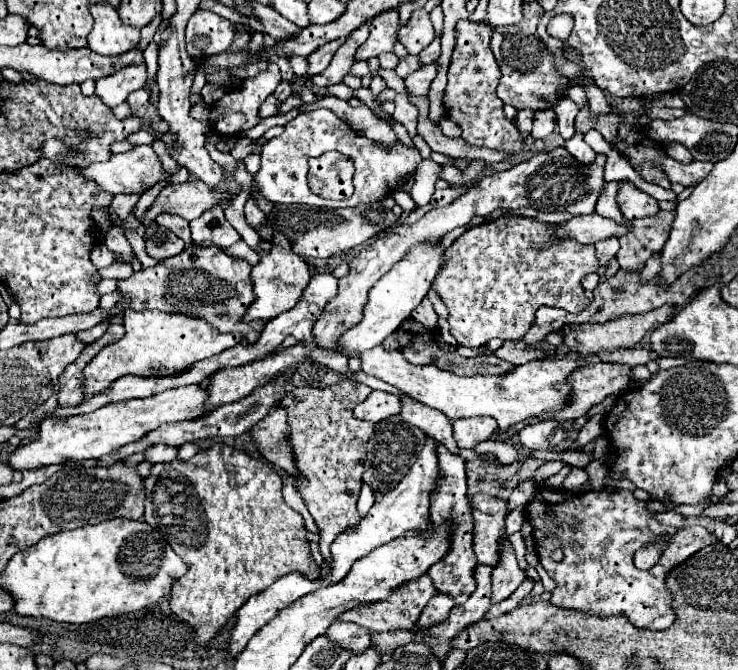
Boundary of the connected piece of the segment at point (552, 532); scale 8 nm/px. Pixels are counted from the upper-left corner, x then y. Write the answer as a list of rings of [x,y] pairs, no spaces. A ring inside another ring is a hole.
[[[547,485],[537,487],[535,495],[531,497],[531,501],[525,507],[525,517],[533,525],[533,539],[535,539],[535,549],[537,549],[539,561],[541,561],[543,569],[549,573],[549,577],[557,583],[553,597],[551,597],[551,603],[555,607],[577,609],[577,611],[583,611],[587,615],[599,615],[599,617],[625,615],[629,619],[629,623],[635,625],[637,629],[651,629],[651,631],[669,629],[677,619],[677,615],[671,607],[673,595],[665,585],[669,571],[673,567],[681,565],[685,559],[689,559],[699,549],[713,545],[717,539],[713,535],[709,535],[703,525],[689,523],[685,531],[677,531],[677,533],[669,535],[669,547],[665,549],[665,553],[661,555],[661,559],[655,567],[651,567],[648,571],[640,570],[634,565],[635,551],[643,543],[653,541],[655,537],[663,535],[663,533],[649,531],[651,525],[657,525],[653,515],[655,513],[647,509],[645,501],[637,501],[633,497],[633,493],[625,491],[625,489],[619,489],[619,491],[605,491],[603,489],[599,493],[595,493],[595,491],[571,493],[567,489],[551,489]],[[555,549],[563,549],[565,559],[561,563],[551,561],[551,553]]]

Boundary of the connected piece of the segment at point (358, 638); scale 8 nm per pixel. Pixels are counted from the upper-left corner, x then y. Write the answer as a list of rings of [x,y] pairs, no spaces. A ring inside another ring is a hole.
[[[333,623],[327,631],[329,639],[341,645],[343,649],[351,649],[353,653],[367,649],[371,645],[371,631],[367,627],[361,627],[357,623]]]

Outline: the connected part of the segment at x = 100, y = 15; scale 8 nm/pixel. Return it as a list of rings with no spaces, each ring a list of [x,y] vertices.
[[[97,3],[89,7],[95,17],[93,31],[87,37],[87,47],[101,55],[121,55],[137,47],[139,29],[123,25],[117,9],[107,3]]]

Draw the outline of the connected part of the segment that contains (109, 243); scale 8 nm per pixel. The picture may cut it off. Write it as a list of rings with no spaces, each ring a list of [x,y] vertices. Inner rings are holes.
[[[112,227],[105,236],[104,244],[116,255],[115,262],[130,263],[133,257],[133,249],[121,229]]]

